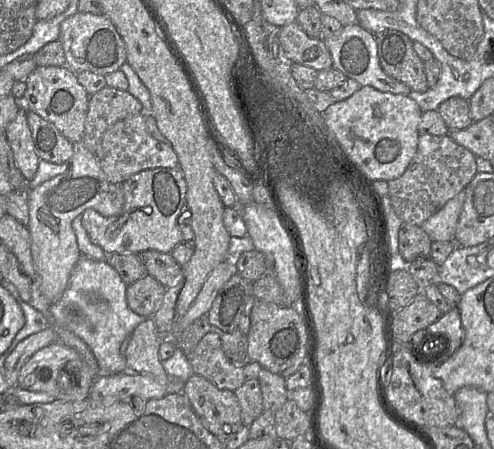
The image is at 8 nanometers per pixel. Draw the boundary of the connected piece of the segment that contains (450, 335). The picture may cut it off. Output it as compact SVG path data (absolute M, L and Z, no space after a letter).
M454 307L447 313L430 324L427 328L427 335L430 340L435 339L440 344L440 349L444 349L441 361L445 361L461 346L464 340L464 329L462 326L460 312Z

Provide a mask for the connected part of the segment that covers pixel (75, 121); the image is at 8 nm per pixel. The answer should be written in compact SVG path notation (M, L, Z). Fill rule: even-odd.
M37 66L25 79L23 107L52 123L71 143L79 143L84 136L89 94L78 82L76 73L67 66Z

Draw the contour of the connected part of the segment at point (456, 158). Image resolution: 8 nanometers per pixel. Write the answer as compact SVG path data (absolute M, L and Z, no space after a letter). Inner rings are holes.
M419 135L416 153L405 172L399 178L388 181L388 196L403 222L421 226L463 191L477 173L476 156L448 135Z

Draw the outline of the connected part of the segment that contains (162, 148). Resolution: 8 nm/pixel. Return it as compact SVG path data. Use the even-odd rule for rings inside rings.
M144 115L120 120L109 127L103 134L101 143L94 155L107 179L114 184L120 184L143 170L179 167L177 153L170 143L161 143L150 136Z

